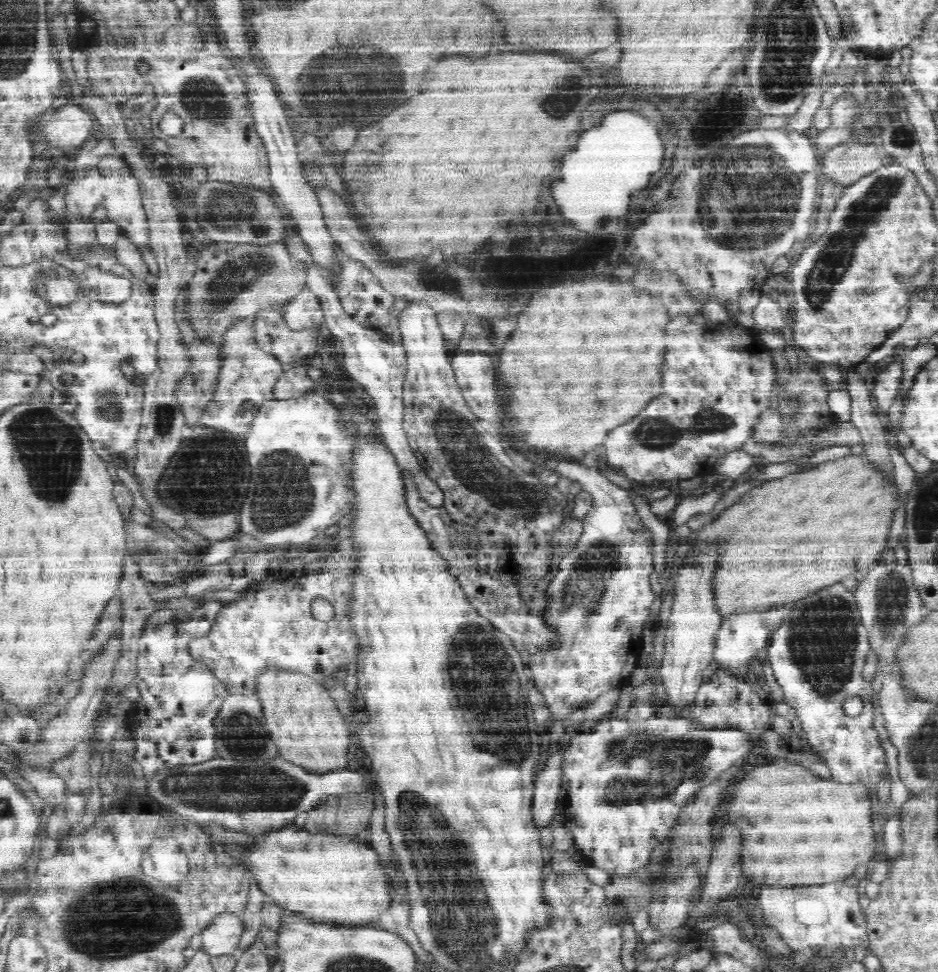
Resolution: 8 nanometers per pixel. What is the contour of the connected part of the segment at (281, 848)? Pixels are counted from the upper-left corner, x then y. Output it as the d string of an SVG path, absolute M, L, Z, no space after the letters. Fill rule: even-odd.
M292 824L266 835L258 842L260 844L250 846L248 854L242 857L244 864L258 877L260 887L272 897L273 902L288 912L299 914L309 921L356 928L374 926L376 922L382 920L386 910L392 906L394 888L390 884L388 868L382 864L380 854L374 848L366 844L358 844L356 839L350 840L347 836L335 834L313 836L304 828L300 830Z

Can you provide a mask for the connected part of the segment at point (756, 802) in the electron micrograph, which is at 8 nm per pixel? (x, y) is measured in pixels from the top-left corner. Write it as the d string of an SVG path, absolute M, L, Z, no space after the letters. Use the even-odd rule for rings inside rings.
M776 759L773 764L748 768L731 791L726 807L746 834L744 868L752 872L754 880L760 884L764 884L764 878L768 884L782 886L818 886L832 881L844 881L854 874L860 864L872 865L879 857L876 850L876 828L872 822L872 798L864 781L842 782L834 777L820 778L804 763Z

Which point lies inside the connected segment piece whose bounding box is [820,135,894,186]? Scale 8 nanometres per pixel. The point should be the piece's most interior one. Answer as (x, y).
(848, 161)

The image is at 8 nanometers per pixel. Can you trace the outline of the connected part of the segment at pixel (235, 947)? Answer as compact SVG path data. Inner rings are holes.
M221 912L212 919L198 937L210 956L239 953L242 934L246 932L244 917L237 912Z

